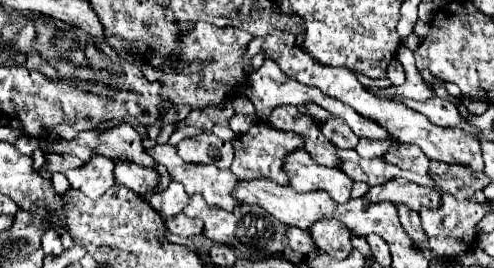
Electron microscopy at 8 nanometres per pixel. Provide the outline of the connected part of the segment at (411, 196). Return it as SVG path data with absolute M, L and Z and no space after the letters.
M391 178L381 186L373 186L365 198L369 202L393 202L393 204L405 204L419 212L421 206L437 208L441 206L441 192L437 188L415 184L407 178Z

